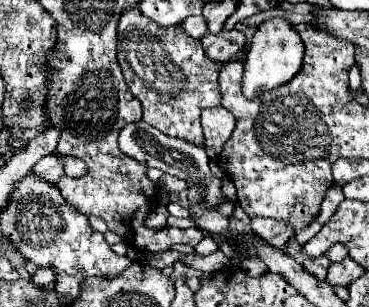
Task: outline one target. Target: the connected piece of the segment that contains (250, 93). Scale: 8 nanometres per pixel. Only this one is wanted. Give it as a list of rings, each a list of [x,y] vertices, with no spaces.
[[[269,19],[263,25],[259,25],[251,39],[251,47],[245,61],[243,83],[241,83],[243,95],[247,99],[255,99],[265,91],[271,91],[283,83],[289,83],[301,69],[303,51],[305,47],[301,37],[297,35],[297,31],[293,31],[293,27],[285,19]]]

